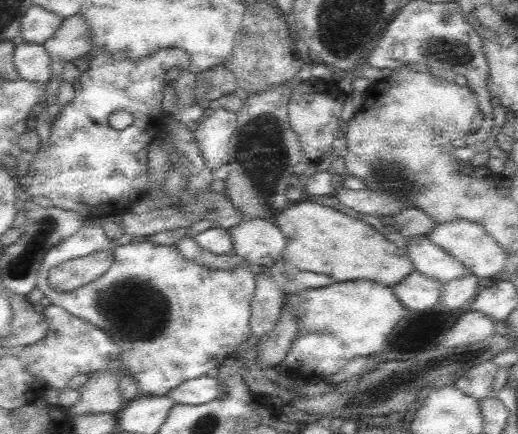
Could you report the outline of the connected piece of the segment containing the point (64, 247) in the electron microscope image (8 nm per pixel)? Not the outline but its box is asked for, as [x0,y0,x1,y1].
[38,219,256,395]

